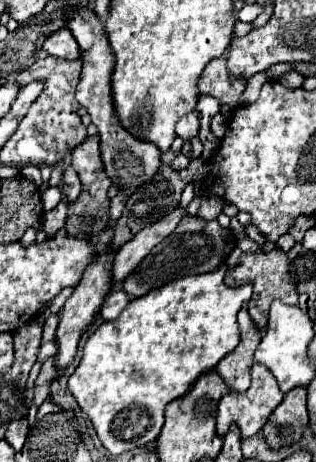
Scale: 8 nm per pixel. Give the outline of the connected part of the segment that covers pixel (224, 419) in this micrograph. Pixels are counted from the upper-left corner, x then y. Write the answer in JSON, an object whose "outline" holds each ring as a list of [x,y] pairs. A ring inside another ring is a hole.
{"outline":[[[254,364],[252,366],[252,386],[246,390],[246,392],[228,392],[222,400],[220,400],[220,406],[218,406],[218,416],[216,416],[216,432],[218,436],[224,436],[230,428],[232,422],[236,422],[240,426],[240,432],[242,432],[242,438],[250,438],[254,436],[256,432],[262,430],[262,426],[266,424],[266,420],[270,418],[270,414],[274,412],[274,408],[282,402],[284,394],[280,392],[278,384],[276,384],[276,378],[272,376],[272,372],[268,372],[268,368],[260,366],[260,364]]]}

